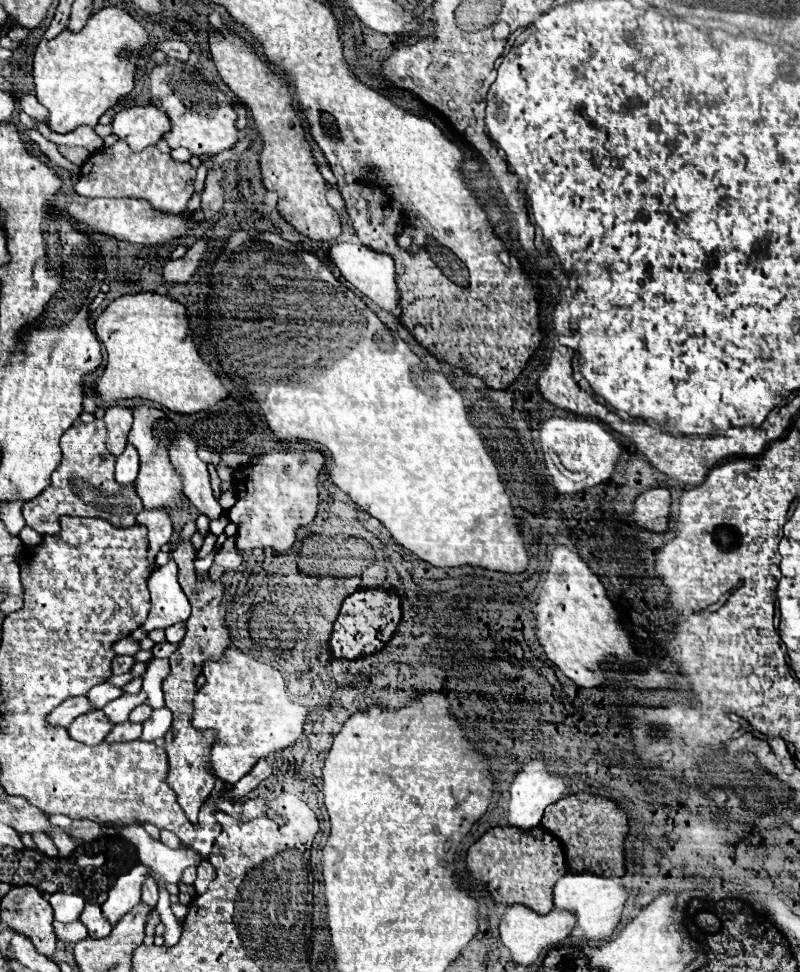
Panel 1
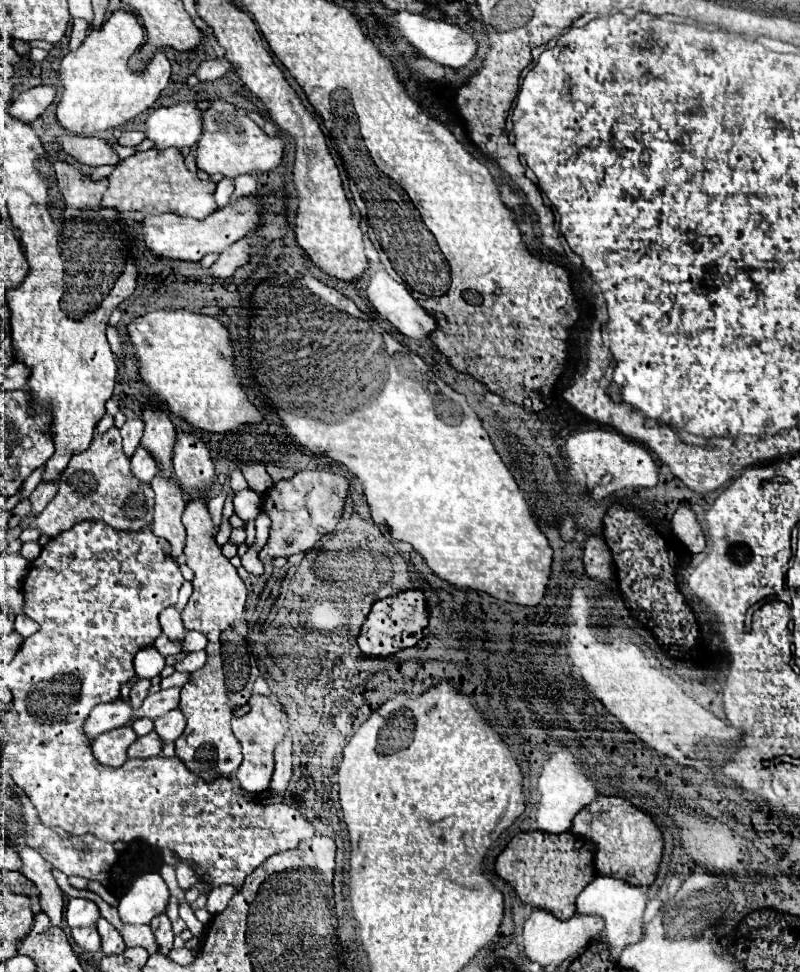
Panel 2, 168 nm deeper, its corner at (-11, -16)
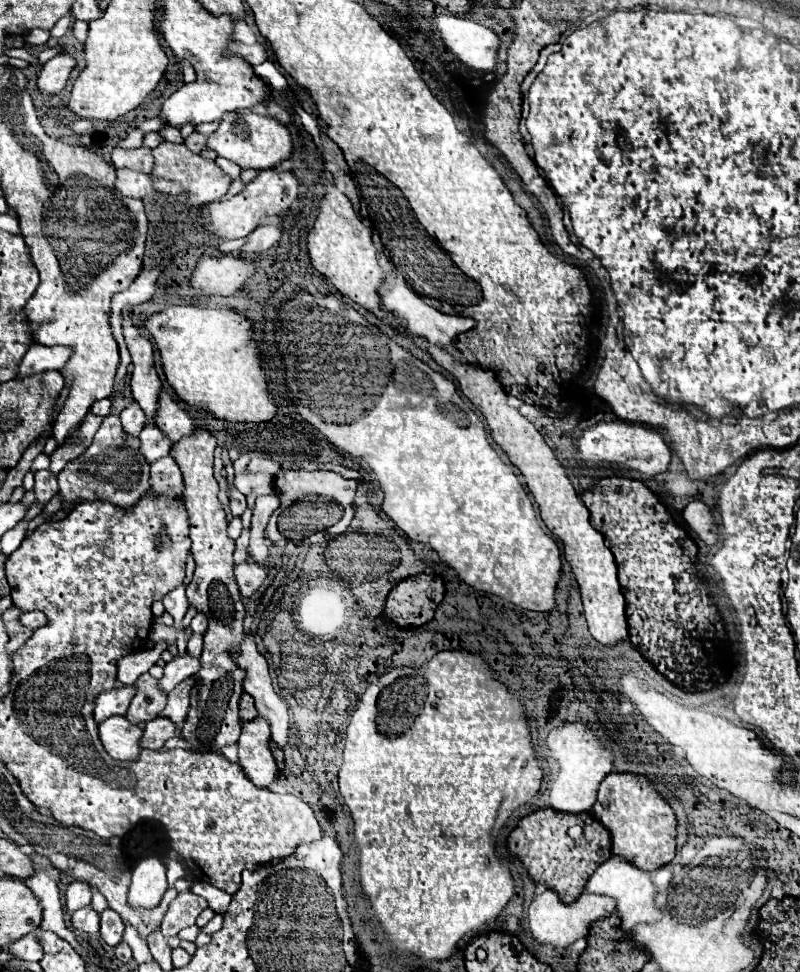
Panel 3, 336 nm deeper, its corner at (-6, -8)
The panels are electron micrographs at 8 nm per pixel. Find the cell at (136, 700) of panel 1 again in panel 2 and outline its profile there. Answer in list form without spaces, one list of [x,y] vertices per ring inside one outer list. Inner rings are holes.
[[[167,688],[167,690],[159,690],[157,694],[149,694],[143,706],[139,708],[139,714],[155,720],[165,712],[175,710],[179,706],[179,692],[181,688]]]

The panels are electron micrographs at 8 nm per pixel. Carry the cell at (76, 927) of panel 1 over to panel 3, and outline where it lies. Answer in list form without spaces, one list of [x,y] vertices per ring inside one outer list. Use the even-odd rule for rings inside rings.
[[[90,906],[80,908],[70,916],[70,924],[76,930],[84,932],[84,934],[98,934],[98,930],[100,930],[100,914],[96,910],[92,910]]]

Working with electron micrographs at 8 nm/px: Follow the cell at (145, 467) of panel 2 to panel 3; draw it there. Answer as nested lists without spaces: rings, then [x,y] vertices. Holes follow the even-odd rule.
[[[148,424],[144,426],[144,430],[140,432],[140,452],[142,456],[152,464],[154,460],[158,458],[164,458],[170,454],[170,448],[172,448],[172,442],[154,426],[154,424]]]

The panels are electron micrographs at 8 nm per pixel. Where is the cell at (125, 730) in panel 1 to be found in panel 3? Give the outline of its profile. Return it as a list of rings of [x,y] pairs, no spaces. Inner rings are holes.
[[[156,718],[146,722],[146,730],[140,740],[140,748],[160,750],[168,738],[176,736],[176,726],[170,724],[168,718]]]

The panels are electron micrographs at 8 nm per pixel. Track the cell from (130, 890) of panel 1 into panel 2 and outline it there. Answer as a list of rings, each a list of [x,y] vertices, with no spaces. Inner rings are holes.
[[[159,872],[139,876],[129,892],[121,898],[119,914],[127,924],[149,924],[153,916],[163,914],[169,900],[169,888]]]

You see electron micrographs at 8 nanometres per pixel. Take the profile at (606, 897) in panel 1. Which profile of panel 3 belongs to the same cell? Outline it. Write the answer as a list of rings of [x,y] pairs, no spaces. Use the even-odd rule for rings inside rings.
[[[612,856],[606,862],[602,862],[596,872],[586,882],[586,892],[590,894],[602,894],[616,900],[616,916],[620,916],[620,928],[622,932],[630,932],[636,924],[652,924],[662,918],[660,910],[654,904],[654,884],[650,880],[648,872],[642,872],[634,868],[628,860]]]

